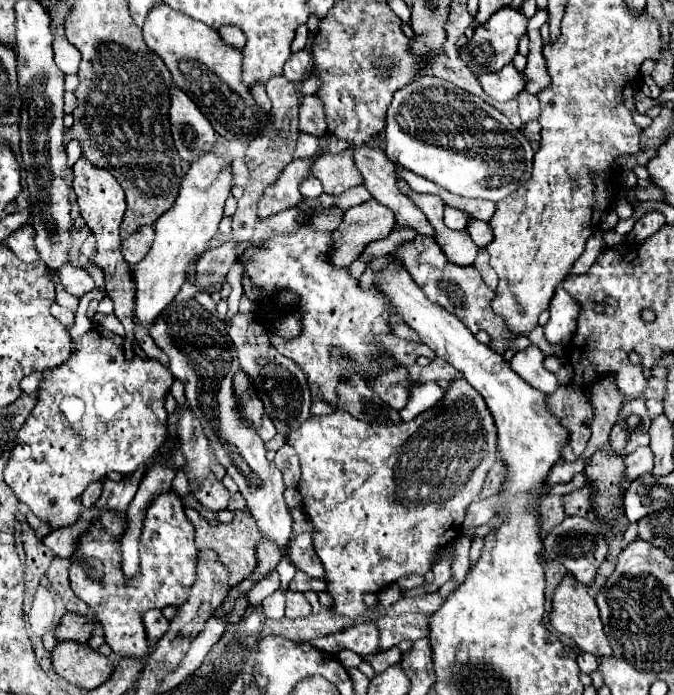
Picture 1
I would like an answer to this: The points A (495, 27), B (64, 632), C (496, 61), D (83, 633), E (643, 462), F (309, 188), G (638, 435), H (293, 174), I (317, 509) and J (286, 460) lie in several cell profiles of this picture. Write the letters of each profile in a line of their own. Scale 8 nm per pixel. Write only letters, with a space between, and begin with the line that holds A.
A C
B D
E
F
G
H
I
J

